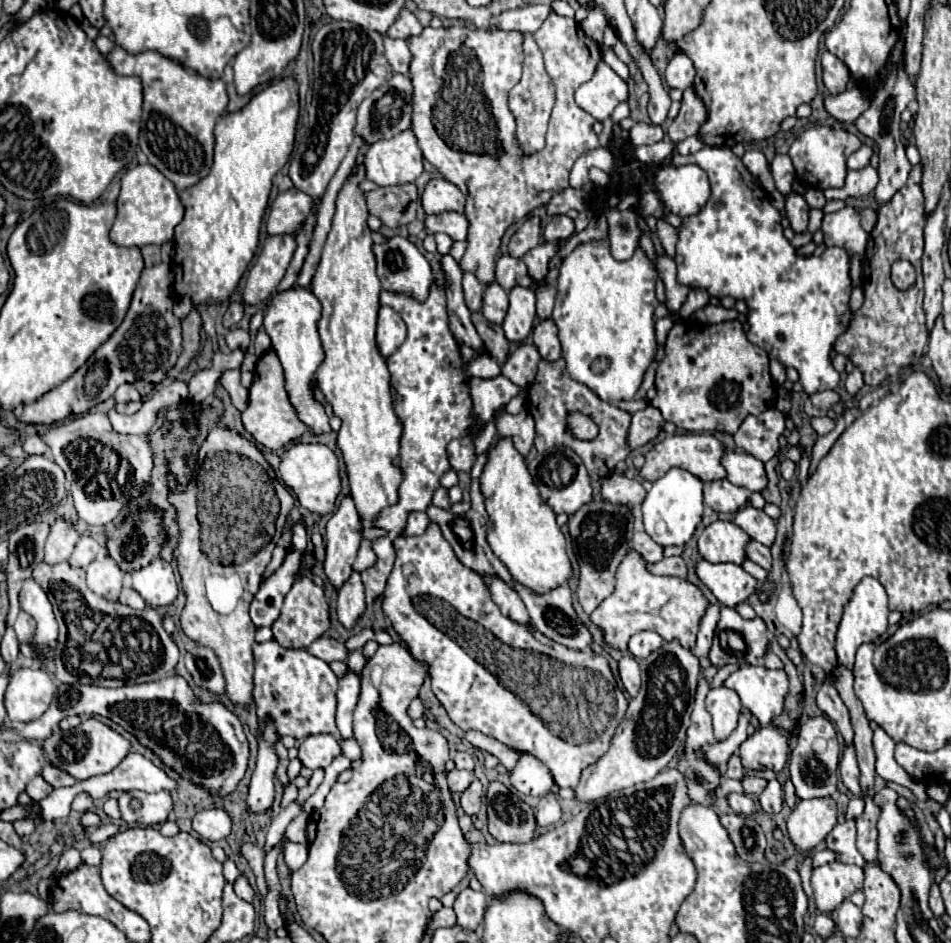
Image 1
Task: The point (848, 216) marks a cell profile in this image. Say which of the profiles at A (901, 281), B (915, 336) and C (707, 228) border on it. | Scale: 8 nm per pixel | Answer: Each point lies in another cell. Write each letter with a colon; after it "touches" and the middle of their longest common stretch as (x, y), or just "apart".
A: apart
B: touches (863, 259)
C: touches (849, 262)

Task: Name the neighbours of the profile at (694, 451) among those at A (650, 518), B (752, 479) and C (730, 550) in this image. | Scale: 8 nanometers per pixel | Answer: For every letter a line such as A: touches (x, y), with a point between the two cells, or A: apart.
A: touches (682, 469)
B: touches (722, 464)
C: apart

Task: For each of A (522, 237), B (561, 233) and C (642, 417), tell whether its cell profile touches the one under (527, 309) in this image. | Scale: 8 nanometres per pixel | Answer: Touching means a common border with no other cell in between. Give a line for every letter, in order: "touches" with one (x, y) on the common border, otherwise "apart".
A: apart
B: apart
C: apart

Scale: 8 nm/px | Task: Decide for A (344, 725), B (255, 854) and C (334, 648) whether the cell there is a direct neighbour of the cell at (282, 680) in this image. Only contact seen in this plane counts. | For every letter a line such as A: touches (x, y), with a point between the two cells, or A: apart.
A: touches (335, 707)
B: apart
C: touches (316, 656)

